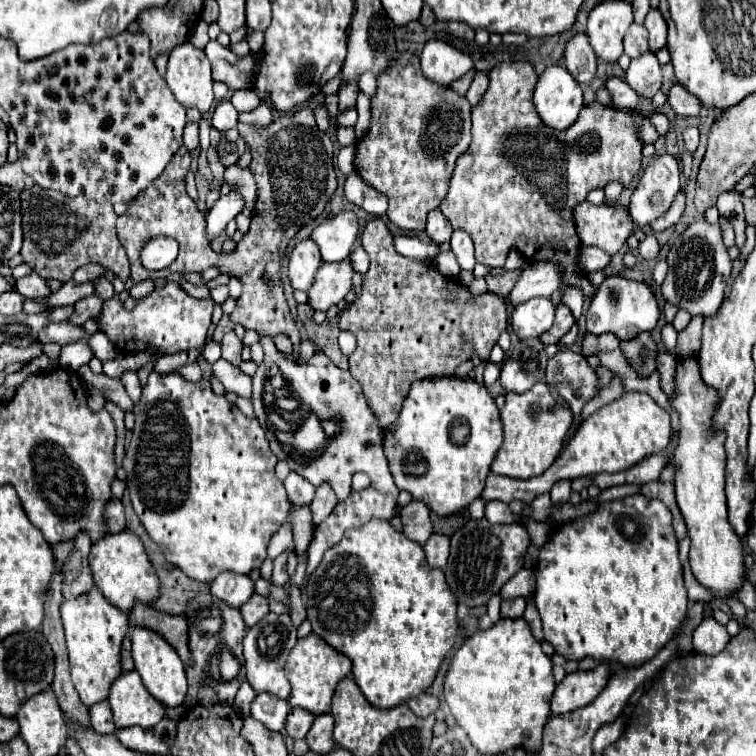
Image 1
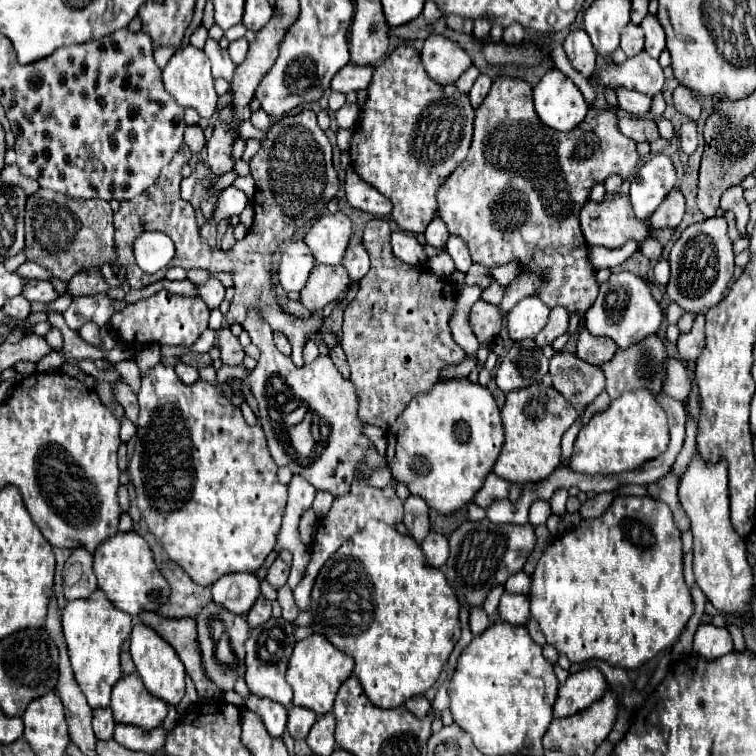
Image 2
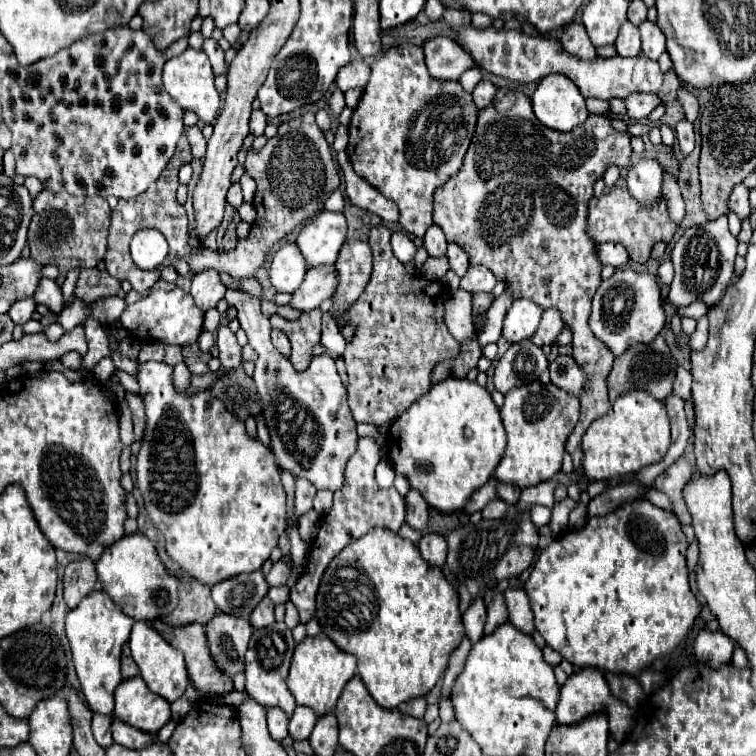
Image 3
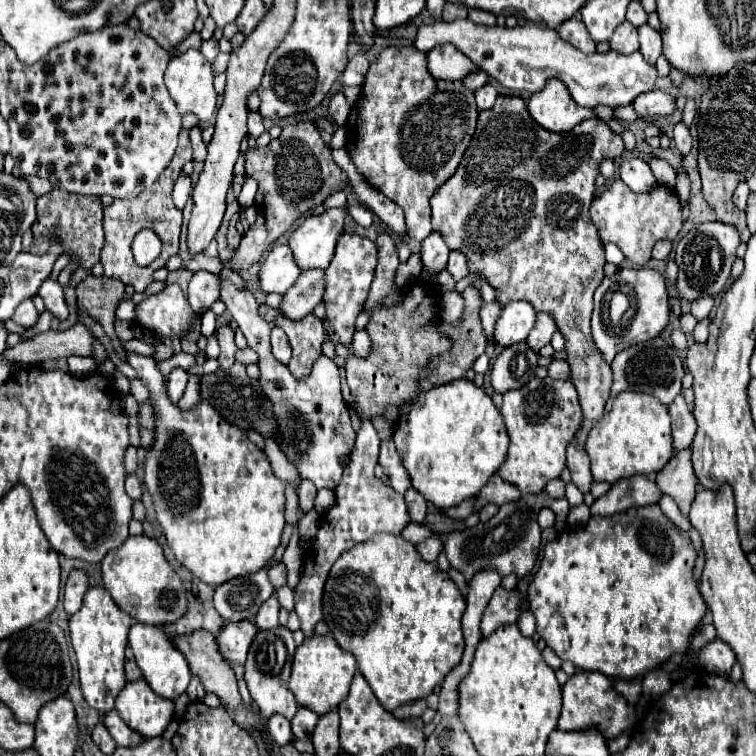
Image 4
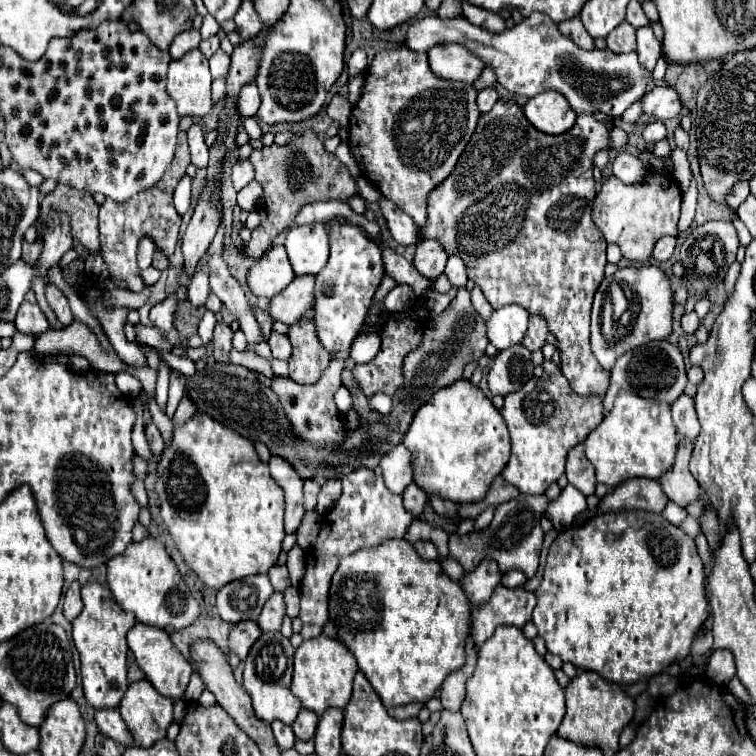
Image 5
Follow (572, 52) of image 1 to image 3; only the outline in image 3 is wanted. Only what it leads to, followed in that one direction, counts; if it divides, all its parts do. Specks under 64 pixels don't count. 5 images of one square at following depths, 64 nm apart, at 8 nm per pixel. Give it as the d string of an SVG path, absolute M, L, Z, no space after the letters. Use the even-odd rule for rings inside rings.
M578 18L572 20L570 24L566 24L566 26L562 28L560 42L564 44L564 48L566 48L568 52L574 52L574 56L582 56L582 58L586 58L586 60L592 60L592 58L596 56L596 48L594 48L594 44L590 42L584 24L582 24Z

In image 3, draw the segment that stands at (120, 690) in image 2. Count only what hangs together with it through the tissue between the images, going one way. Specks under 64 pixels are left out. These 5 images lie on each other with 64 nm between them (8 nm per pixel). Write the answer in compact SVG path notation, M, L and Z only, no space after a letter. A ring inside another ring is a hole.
M140 676L124 680L116 688L114 698L114 716L148 734L158 734L158 730L170 720L170 702L150 692Z

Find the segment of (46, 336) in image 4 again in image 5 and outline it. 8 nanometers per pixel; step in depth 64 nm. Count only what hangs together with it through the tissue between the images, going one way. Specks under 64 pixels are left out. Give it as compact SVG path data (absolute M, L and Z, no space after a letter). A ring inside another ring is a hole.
M74 322L68 328L62 330L46 330L42 336L36 338L36 346L32 348L34 356L44 356L44 354L80 354L84 356L92 368L100 372L112 372L118 374L122 372L126 364L116 352L108 352L102 348L98 342L96 334L84 324L84 322Z

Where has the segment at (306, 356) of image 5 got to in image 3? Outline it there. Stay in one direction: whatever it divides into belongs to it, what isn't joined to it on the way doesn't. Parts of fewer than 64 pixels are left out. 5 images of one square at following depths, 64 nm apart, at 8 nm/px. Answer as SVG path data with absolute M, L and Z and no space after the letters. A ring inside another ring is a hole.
M316 308L303 313L296 320L288 320L282 316L272 316L272 328L282 330L292 344L292 366L302 372L308 368L312 360L312 348L320 342L322 311Z

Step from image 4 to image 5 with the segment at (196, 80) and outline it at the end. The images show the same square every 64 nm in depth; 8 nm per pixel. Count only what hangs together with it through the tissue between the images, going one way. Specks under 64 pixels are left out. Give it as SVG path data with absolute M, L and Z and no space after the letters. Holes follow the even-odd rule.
M190 50L170 62L166 88L180 116L206 116L212 110L210 84L208 58L200 50Z

